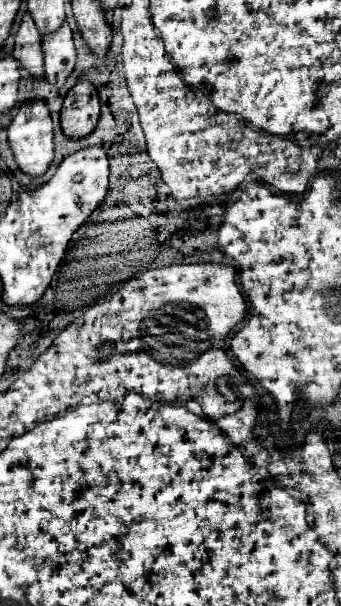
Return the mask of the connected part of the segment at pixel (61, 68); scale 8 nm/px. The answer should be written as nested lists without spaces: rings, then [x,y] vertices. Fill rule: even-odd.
[[[64,23],[54,35],[42,39],[42,51],[46,81],[60,89],[76,65],[76,49],[68,23]]]

